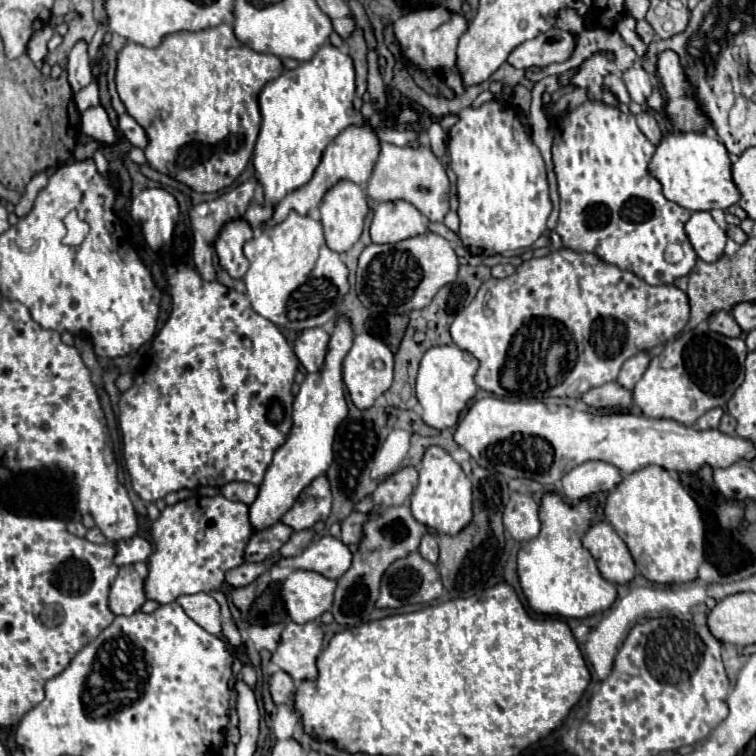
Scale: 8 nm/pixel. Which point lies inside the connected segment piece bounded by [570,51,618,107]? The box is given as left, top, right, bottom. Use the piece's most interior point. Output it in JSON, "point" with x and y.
{"point":[590,75]}

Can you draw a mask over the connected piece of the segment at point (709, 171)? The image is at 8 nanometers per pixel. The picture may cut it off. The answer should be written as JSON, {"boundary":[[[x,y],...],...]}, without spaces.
{"boundary":[[[672,131],[666,133],[656,147],[648,171],[662,185],[662,193],[668,201],[678,203],[690,211],[710,211],[710,209],[726,209],[734,205],[740,197],[732,173],[730,173],[730,157],[722,141],[712,135],[694,133],[694,131]]]}

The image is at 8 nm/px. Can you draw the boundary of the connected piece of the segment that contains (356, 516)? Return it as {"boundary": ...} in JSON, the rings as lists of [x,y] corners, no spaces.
{"boundary":[[[352,511],[344,521],[342,521],[342,541],[346,545],[356,545],[362,539],[362,523],[366,521],[366,513]]]}

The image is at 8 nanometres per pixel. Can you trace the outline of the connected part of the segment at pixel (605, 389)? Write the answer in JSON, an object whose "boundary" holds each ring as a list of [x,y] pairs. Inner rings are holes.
{"boundary":[[[616,381],[606,383],[602,387],[590,389],[586,395],[582,395],[582,401],[594,409],[612,409],[612,407],[630,407],[632,403],[632,391],[624,389]]]}

